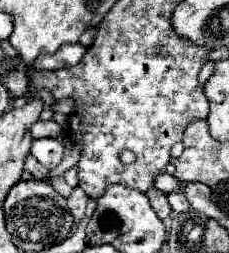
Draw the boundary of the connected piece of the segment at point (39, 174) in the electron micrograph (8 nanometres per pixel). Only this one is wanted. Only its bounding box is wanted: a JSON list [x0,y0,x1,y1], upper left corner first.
[24,156,50,182]

